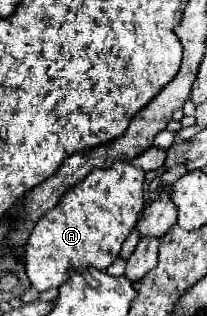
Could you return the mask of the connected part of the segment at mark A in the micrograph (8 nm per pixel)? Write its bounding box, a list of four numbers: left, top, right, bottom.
[25,162,145,292]

